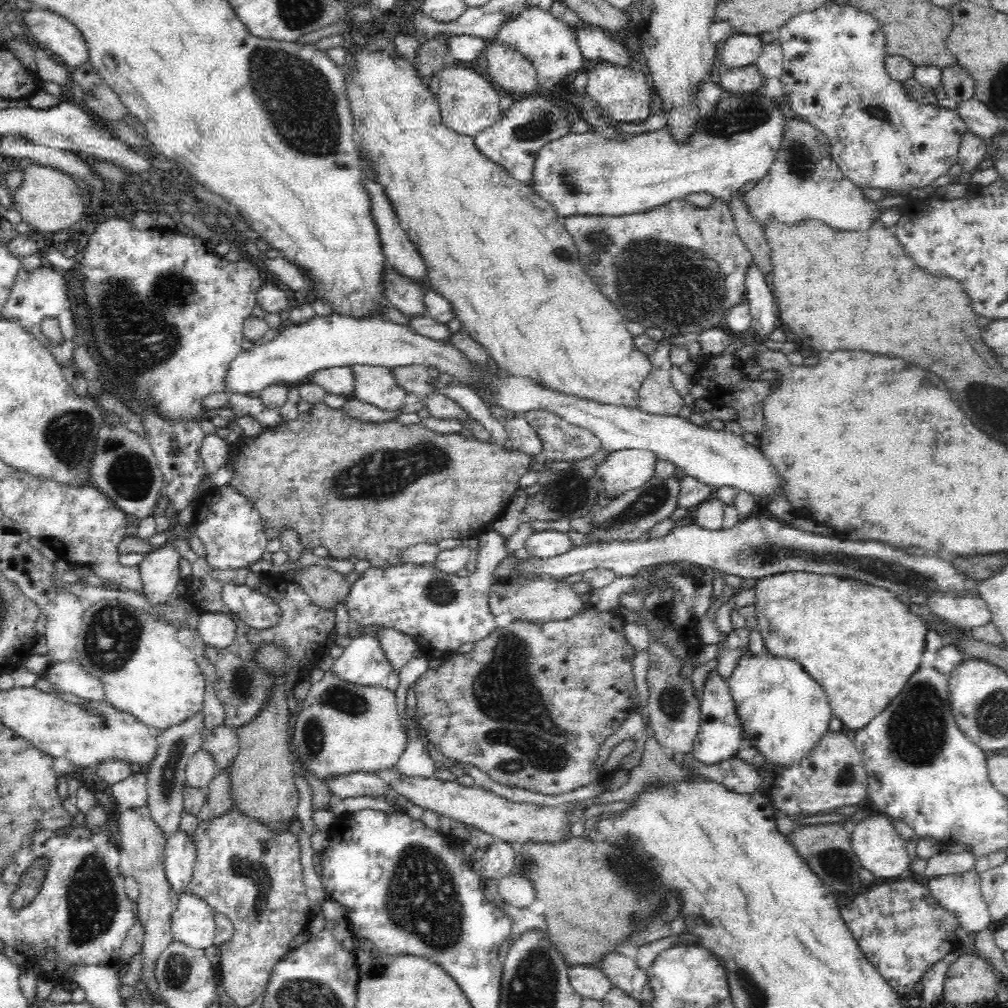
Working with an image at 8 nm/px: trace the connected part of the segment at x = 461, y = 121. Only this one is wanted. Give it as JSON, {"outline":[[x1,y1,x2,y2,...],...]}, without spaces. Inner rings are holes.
{"outline":[[447,61,444,68,438,72,437,99,442,113,441,120,447,128,475,137,482,130,500,121,503,111,500,110,498,100,502,92,482,72,478,74,474,70,468,70,466,66,452,66,450,62,453,61]]}

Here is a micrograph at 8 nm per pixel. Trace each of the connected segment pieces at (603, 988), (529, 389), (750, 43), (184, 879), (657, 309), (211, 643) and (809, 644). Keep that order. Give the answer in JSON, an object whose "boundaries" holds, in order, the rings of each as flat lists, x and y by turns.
{"boundaries":[[[571,965,568,978,574,992,577,992,583,999,601,1001,611,989,611,982,596,966]],[[339,314,315,317,304,324,284,324,280,335,271,342,243,350,228,366,224,387,228,394,250,395,261,392,272,384,287,382,305,383,311,374,335,367,370,365,404,367,432,366,439,373,450,374,453,383,486,391,492,395,492,403,512,414,524,414,531,410,547,410,560,415,566,422,592,431,600,439,604,450,611,452,628,449,651,450,659,461,672,462,681,475,692,475,700,482,714,488,731,486,759,496,782,496,776,469,764,457,758,446,744,441,741,435,715,430,708,425,696,426,688,419,676,416,656,416,636,407,618,406,596,400,579,398,553,390,530,377,508,373,492,366,477,366,465,358,456,346,431,340,417,334,411,326,388,322,384,319,356,320]],[[742,32,725,39,719,58,723,71,744,68,755,64,763,51,764,43,760,35,747,35]],[[182,830,167,841,163,866,174,894,182,896,186,893,186,886,193,882,196,856,193,838,184,836]],[[680,199,657,206,652,210,648,210,648,212,636,214,625,214,622,216,576,215,565,217,564,226,568,233,574,237,583,269,594,280,594,284,600,288,599,291,608,298,626,320,641,324,645,329,658,328,665,333,666,339,672,336,685,338,686,332,701,333,715,327,722,327,726,313,737,304,746,302,744,275,746,267,752,261,751,254,739,237,730,207,720,199,714,199,707,208,698,207,685,199]],[[200,613,197,632,205,647,224,650,234,642,235,622,224,613]],[[788,572,762,578,756,592,756,626,764,646,775,657,796,660,819,683,831,708,831,716,842,720,845,731,852,734,886,710,886,706,904,690,908,678,920,668,928,626,913,614,903,596,880,586,868,586,862,580,840,580,836,576]]]}

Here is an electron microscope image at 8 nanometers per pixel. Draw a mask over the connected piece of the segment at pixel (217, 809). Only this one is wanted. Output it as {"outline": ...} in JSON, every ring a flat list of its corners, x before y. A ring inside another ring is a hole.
{"outline":[[228,772,216,774,216,776,210,780,207,788,210,789,210,794,207,795,206,805,201,809,201,814,196,817,198,823,216,821,218,818,230,813,234,808,228,794]]}

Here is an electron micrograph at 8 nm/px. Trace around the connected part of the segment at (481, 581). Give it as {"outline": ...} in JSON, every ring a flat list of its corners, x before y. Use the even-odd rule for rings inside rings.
{"outline":[[487,527,477,536,478,548,474,558,478,568,468,575,468,578,458,578,456,574,442,574,433,569,433,566,420,564,398,564,396,566,379,569,374,566,362,572,360,578,350,586,346,596,346,607,350,618,363,626,381,626,394,628,416,639,417,649,424,656,440,658,442,654,450,654,458,650,466,642,480,642,497,628,495,614,489,608,489,588,492,586,494,570,498,564,508,557,506,539,493,528]]}

